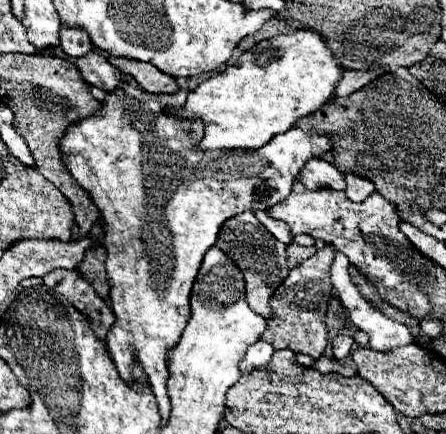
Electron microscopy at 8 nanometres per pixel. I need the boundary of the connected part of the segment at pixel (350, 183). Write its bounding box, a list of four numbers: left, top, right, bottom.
[345,173,375,203]

